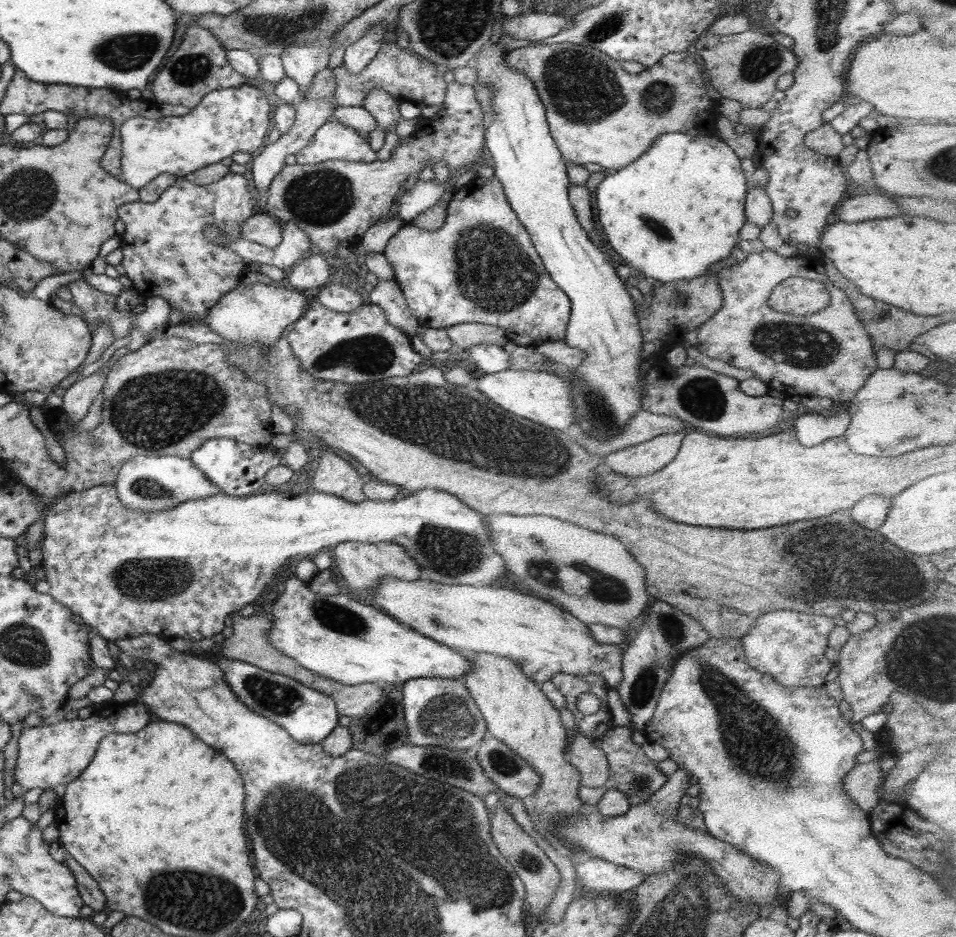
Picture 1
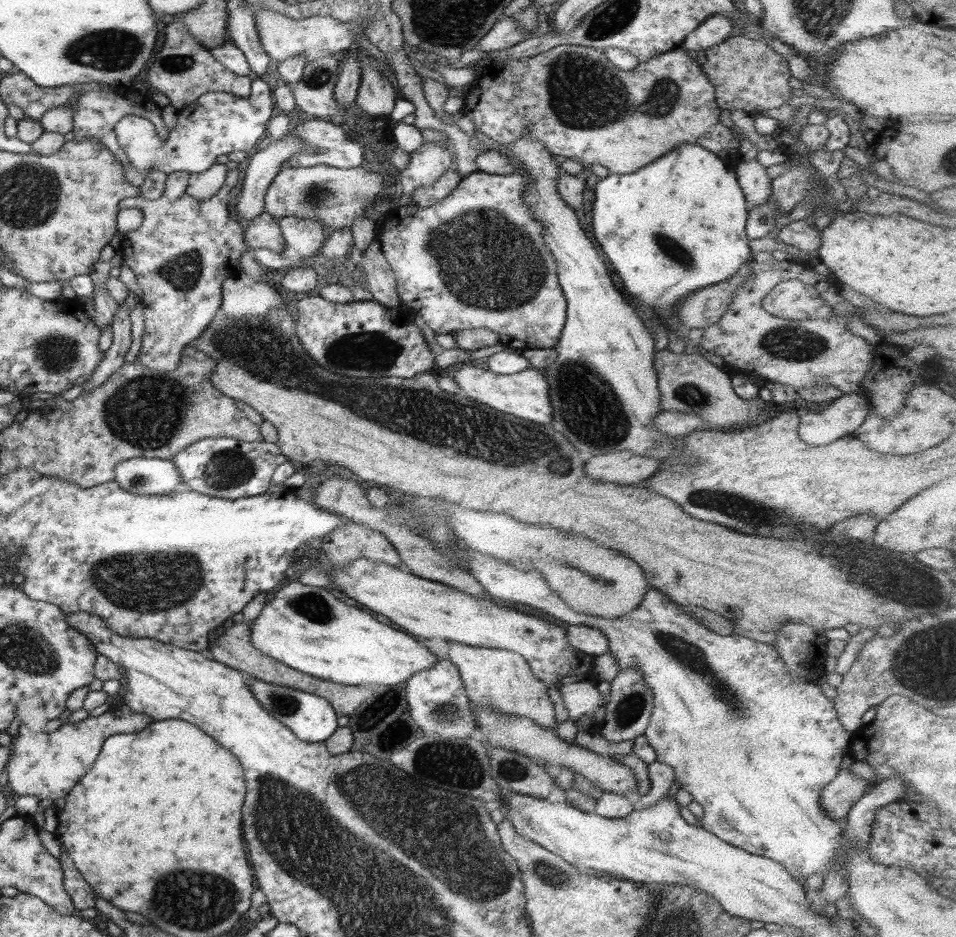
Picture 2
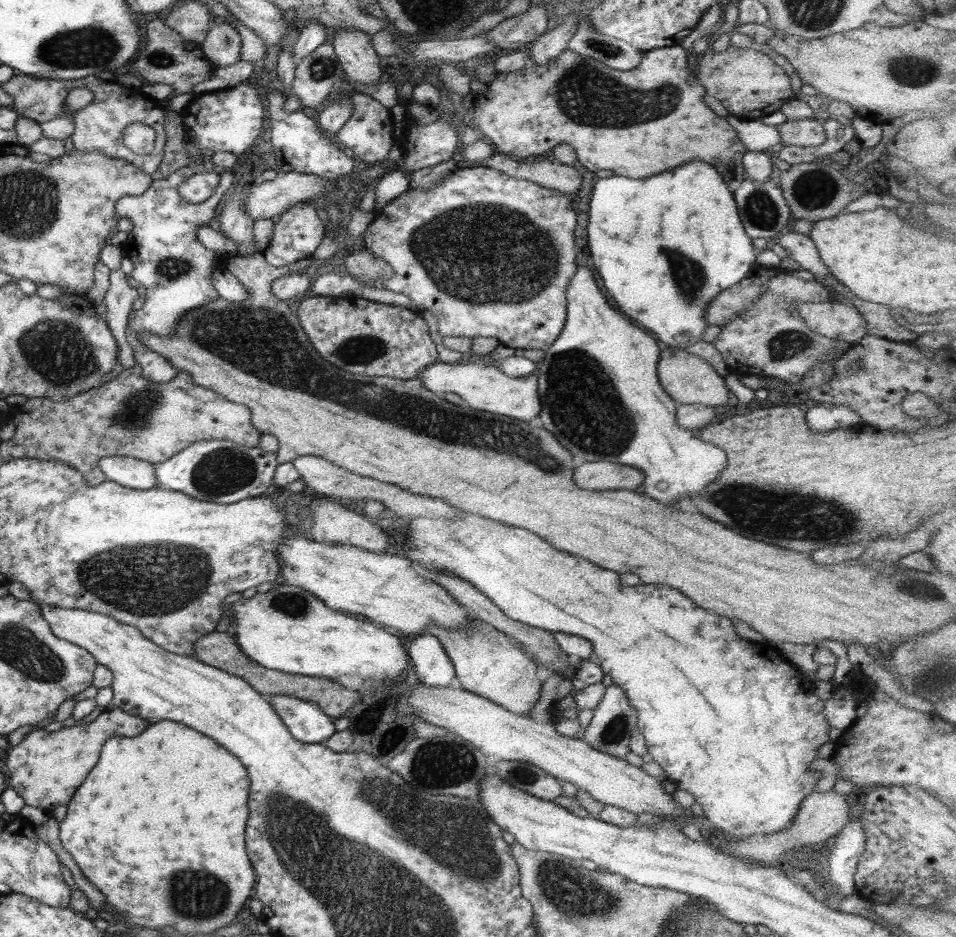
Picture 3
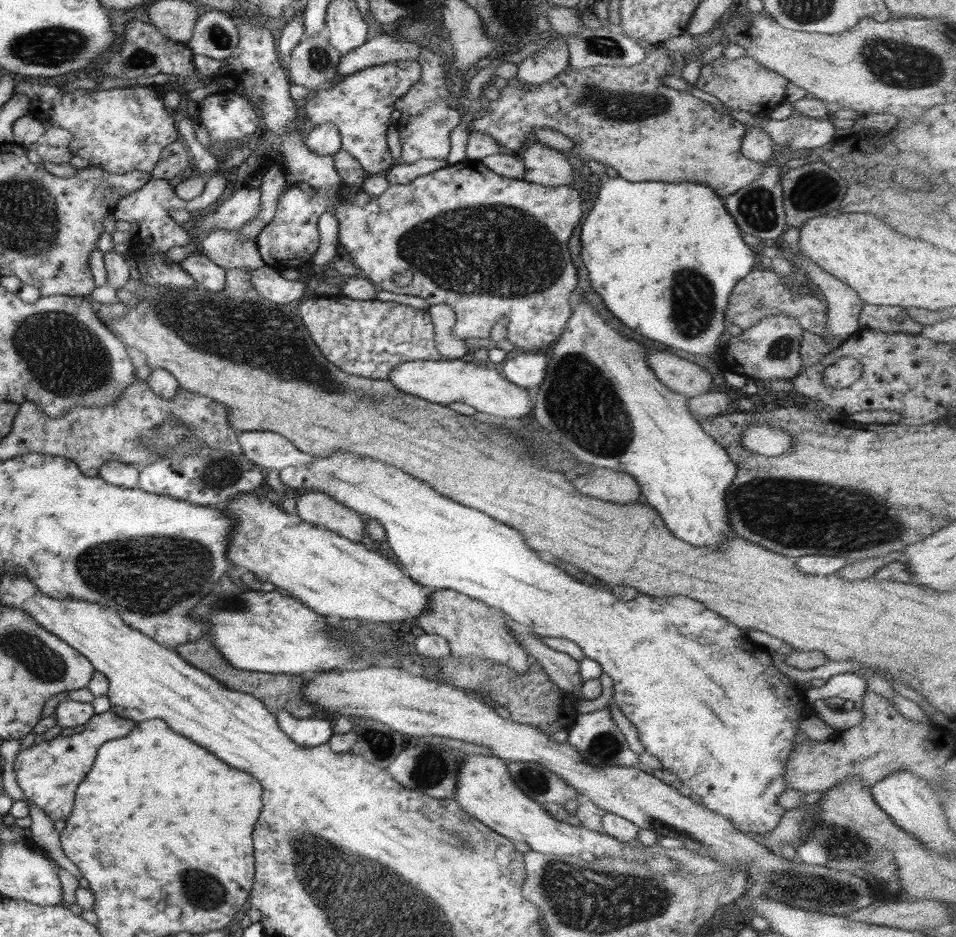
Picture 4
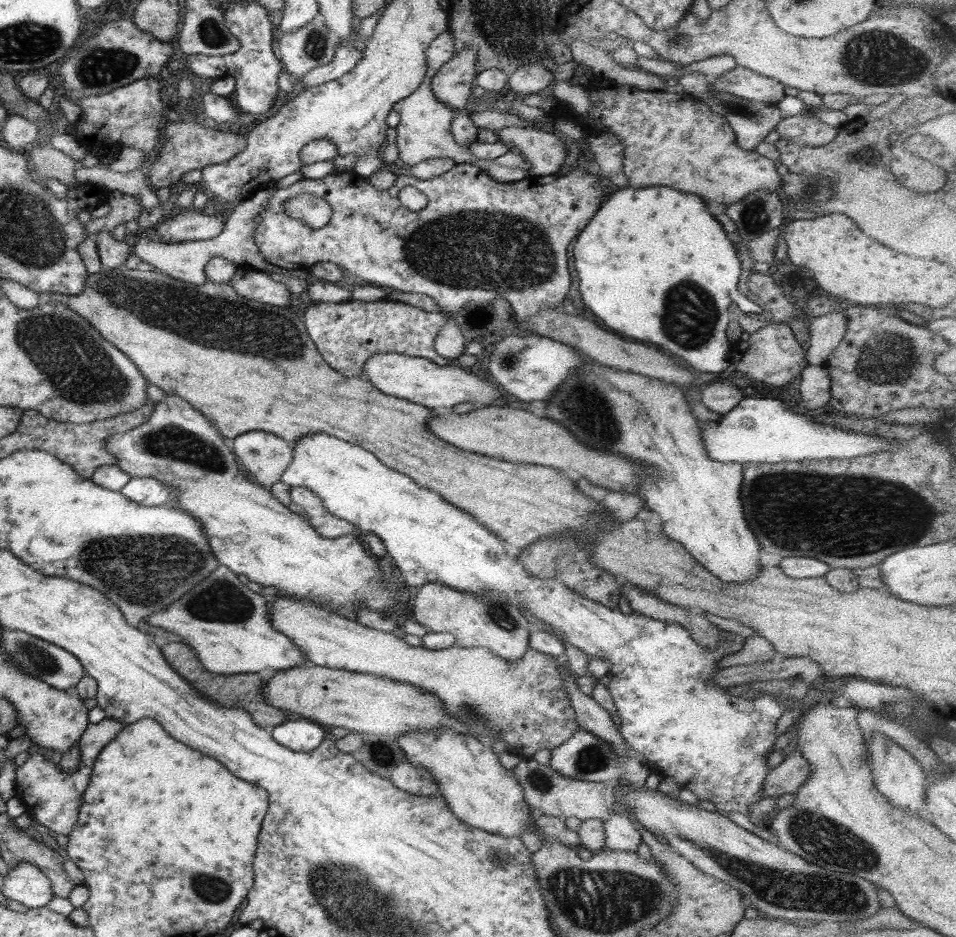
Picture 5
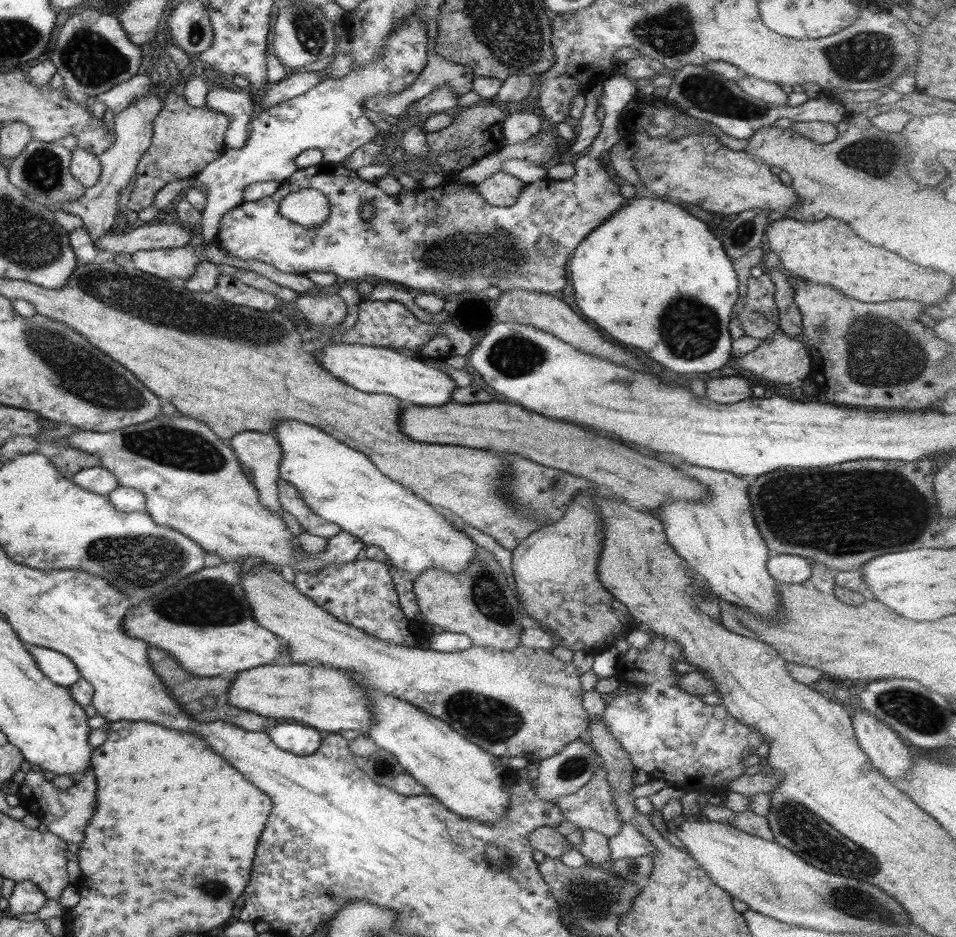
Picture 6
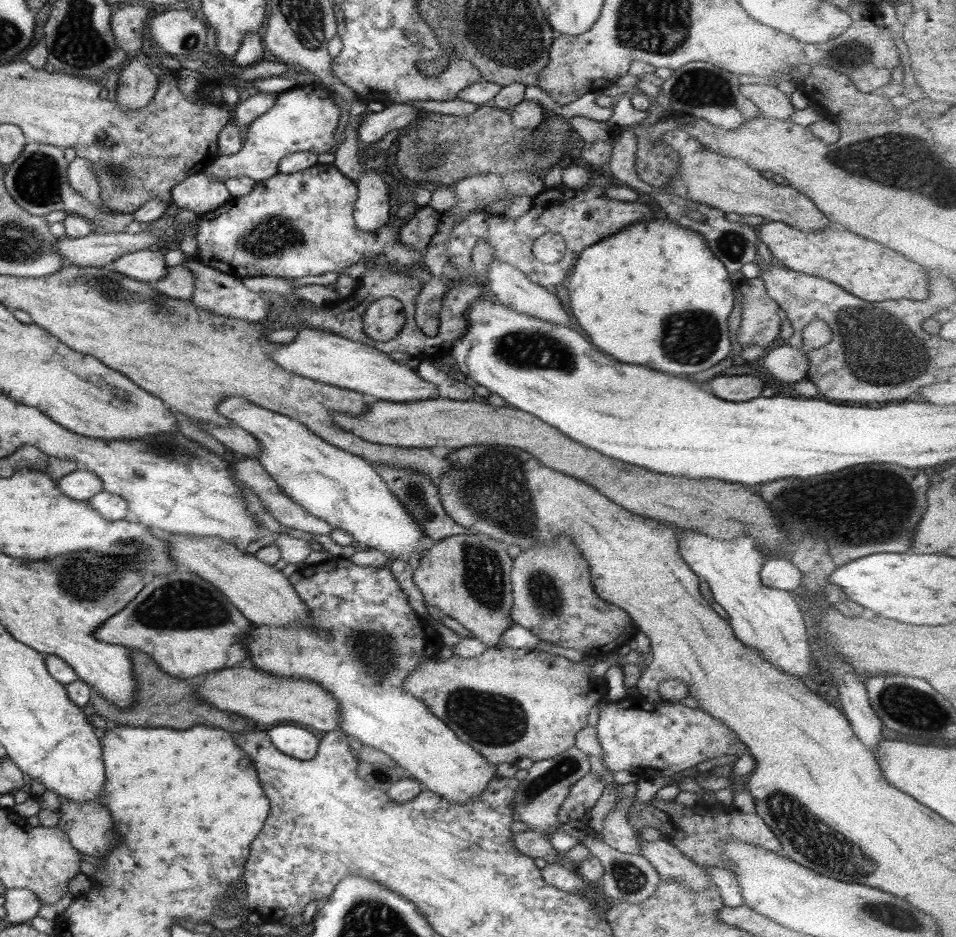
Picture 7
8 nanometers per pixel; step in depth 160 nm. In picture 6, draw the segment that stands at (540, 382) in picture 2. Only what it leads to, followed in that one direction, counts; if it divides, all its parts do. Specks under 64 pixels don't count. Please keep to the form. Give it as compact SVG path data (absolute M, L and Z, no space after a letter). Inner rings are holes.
M330 343L314 355L322 368L344 384L366 393L389 394L408 405L445 405L452 401L452 392L458 387L454 379L441 369L434 369L416 356L406 356L388 347Z

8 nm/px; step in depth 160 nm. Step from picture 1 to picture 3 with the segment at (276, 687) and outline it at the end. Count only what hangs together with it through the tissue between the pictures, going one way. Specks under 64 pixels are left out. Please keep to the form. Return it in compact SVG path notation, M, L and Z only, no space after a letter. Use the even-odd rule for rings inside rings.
M272 694L266 698L290 734L300 742L321 743L336 732L335 718L324 714L315 702L285 694Z

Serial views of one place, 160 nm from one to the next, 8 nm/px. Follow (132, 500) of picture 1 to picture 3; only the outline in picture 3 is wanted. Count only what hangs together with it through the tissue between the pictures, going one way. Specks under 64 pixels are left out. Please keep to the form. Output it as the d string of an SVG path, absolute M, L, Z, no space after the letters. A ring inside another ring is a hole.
M105 457L98 462L98 468L105 480L116 482L119 486L134 490L148 490L158 487L158 481L156 481L156 475L154 475L156 466L150 462L131 457Z

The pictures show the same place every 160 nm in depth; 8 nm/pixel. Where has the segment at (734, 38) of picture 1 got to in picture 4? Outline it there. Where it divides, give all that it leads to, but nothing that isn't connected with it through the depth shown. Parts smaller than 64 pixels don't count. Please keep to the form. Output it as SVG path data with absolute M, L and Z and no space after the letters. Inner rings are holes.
M722 56L701 68L697 89L714 96L720 103L734 111L746 111L756 116L770 116L774 108L786 100L789 80L773 70L768 70L751 56L728 60Z

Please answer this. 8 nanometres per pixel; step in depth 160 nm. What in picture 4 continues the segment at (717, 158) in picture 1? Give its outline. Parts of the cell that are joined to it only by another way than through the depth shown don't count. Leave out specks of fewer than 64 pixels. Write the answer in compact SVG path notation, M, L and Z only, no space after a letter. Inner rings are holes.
M584 158L585 165L590 167L592 173L596 173L600 177L601 186L598 192L598 197L594 203L592 210L588 212L584 224L582 224L582 230L580 240L582 240L582 260L586 264L586 270L590 274L590 282L592 282L592 288L598 296L602 296L606 308L621 320L625 326L636 330L638 334L650 338L650 340L656 340L656 342L662 342L671 346L672 348L678 348L678 350L685 350L690 354L698 354L698 356L713 356L713 352L720 351L720 357L722 353L722 344L724 338L727 336L724 331L724 319L725 310L729 305L729 296L732 289L737 285L738 281L741 281L753 268L757 265L754 263L754 252L750 250L748 244L744 242L741 237L741 230L736 226L737 222L734 222L734 217L724 208L725 204L720 201L719 194L714 194L714 190L710 190L708 186L702 186L702 184L692 184L692 182L682 182L682 184L666 184L666 182L630 182L625 178L618 177L612 178L608 176L605 171L605 165L600 164L596 160L590 160L590 158ZM598 252L602 256L610 256L612 260L600 260L598 258Z

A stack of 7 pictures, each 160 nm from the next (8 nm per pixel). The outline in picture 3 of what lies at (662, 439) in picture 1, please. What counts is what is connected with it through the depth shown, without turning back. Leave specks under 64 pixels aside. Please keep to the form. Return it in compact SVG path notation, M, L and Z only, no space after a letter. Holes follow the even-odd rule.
M605 461L578 462L573 470L574 483L584 490L640 490L644 478L634 466Z

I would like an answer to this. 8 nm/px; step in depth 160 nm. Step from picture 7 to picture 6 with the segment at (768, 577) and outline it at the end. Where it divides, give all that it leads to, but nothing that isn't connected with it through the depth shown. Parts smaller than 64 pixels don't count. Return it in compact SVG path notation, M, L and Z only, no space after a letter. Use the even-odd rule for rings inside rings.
M771 554L767 560L770 576L778 583L801 584L812 576L811 560L794 555Z

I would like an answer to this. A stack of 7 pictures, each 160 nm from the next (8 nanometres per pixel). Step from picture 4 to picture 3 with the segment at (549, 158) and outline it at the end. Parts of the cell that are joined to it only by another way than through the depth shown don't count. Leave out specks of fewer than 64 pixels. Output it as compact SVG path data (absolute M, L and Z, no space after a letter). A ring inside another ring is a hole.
M494 151L489 158L482 161L461 159L457 162L458 167L473 167L476 165L497 169L512 178L529 180L540 186L558 190L558 192L567 196L572 196L572 194L578 192L583 179L582 175L573 166L558 163L556 160L516 161L506 156L506 154L499 154L497 151Z

